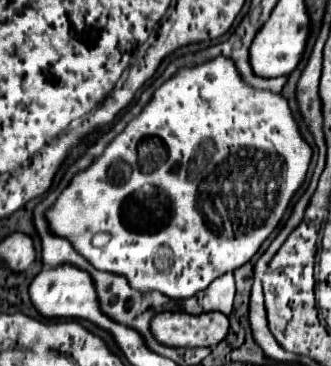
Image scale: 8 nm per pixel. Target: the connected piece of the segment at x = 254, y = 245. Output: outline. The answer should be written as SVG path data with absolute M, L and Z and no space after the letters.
M216 56L212 60L206 60L204 64L192 66L192 68L180 68L170 80L166 80L150 98L150 102L142 108L142 112L128 122L128 126L106 146L102 156L90 164L90 168L84 168L82 172L74 174L58 200L46 210L46 222L54 236L62 236L74 244L76 252L84 256L96 270L102 272L114 272L118 276L126 276L130 288L146 294L146 292L162 292L164 296L172 300L184 300L194 296L196 292L202 292L208 288L218 276L226 272L234 272L242 264L246 264L264 244L264 240L276 230L280 224L284 212L288 210L294 194L304 184L308 166L312 160L312 148L302 138L298 122L288 106L288 100L270 90L258 90L250 88L240 76L240 72L234 68L234 62L224 56Z

